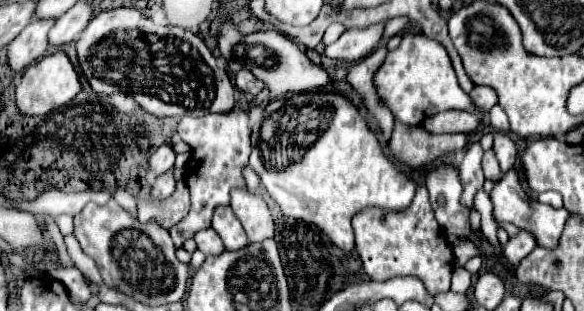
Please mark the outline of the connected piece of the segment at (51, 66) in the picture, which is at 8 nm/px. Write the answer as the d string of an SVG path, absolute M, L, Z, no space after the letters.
M58 49L58 51L42 57L40 61L36 61L34 65L30 65L24 71L24 75L20 77L18 87L16 87L16 101L18 101L18 109L26 115L46 115L52 109L58 109L58 107L70 103L80 91L82 91L82 83L80 83L76 69L72 67L72 61L68 59L68 55L64 51Z

